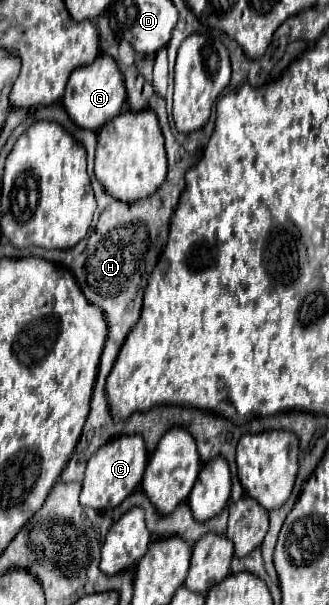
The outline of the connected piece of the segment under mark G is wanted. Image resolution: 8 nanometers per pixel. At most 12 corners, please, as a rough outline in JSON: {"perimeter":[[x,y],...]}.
{"perimeter":[[101,53],[69,77],[63,105],[99,131],[121,113],[123,75]]}

